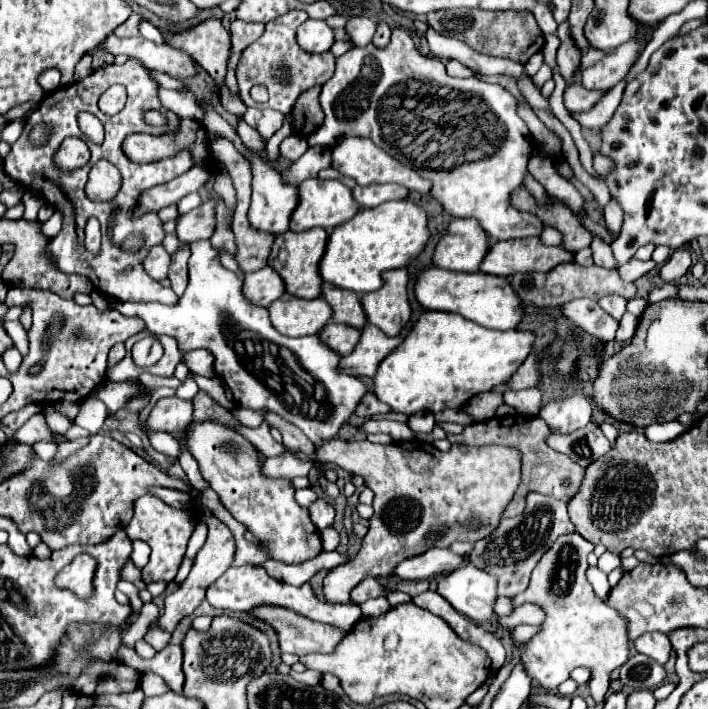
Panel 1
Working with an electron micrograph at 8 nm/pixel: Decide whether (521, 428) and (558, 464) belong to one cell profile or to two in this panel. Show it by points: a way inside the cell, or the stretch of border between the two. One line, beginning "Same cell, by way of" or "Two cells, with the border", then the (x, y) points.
Same cell, by way of (538, 450)

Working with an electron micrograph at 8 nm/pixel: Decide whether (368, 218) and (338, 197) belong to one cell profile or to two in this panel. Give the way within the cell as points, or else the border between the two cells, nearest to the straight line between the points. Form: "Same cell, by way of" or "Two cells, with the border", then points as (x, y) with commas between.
Two cells, with the border (329, 231), (337, 227), (337, 225), (342, 225), (349, 221), (349, 219), (354, 218), (360, 208)

